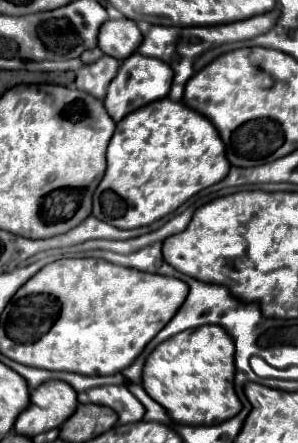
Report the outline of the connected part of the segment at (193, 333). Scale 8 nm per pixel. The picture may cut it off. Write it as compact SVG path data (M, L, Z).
M203 325L187 329L159 343L145 361L143 389L155 399L175 423L183 425L215 425L231 419L241 411L241 403L233 389L235 345L219 325Z

